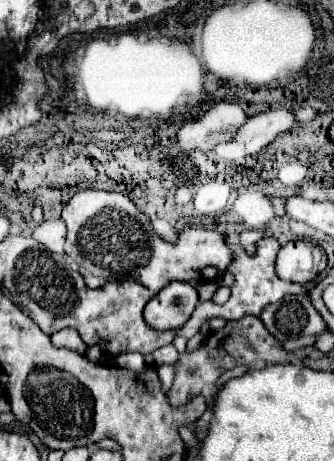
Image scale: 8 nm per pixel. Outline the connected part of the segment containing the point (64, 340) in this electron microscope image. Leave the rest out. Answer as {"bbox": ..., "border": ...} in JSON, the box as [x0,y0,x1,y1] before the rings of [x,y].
{"bbox":[51,329,87,353],"border":[[[75,329],[57,331],[57,333],[51,335],[51,339],[53,339],[53,345],[55,345],[55,347],[67,347],[67,349],[73,349],[73,351],[77,351],[77,353],[85,353],[85,349],[87,349]]]}

